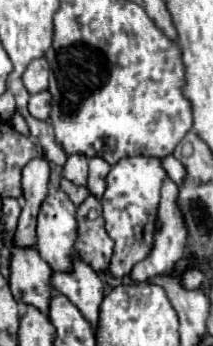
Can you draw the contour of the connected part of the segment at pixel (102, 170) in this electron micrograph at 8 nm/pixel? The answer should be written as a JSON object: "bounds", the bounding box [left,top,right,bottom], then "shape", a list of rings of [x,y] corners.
{"bounds":[89,157,111,199],"shape":[[[91,157],[89,159],[89,191],[99,199],[105,191],[105,177],[109,173],[111,165],[105,161],[105,159],[99,159],[99,157]]]}

